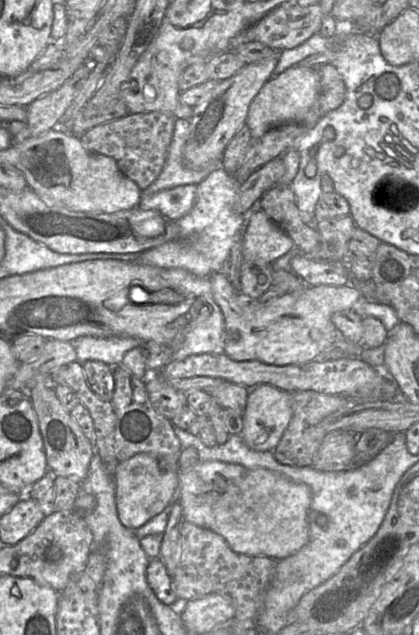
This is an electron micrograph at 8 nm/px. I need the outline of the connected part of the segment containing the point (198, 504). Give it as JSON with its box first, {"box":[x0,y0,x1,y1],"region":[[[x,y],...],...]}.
{"box":[179,461,309,559],"region":[[[199,461],[179,474],[179,503],[186,522],[221,535],[237,553],[284,559],[309,539],[309,488],[281,474],[220,461]]]}

